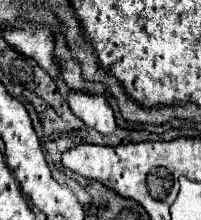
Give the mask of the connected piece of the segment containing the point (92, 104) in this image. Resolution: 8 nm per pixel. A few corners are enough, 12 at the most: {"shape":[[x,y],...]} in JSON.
{"shape":[[64,93],[76,117],[100,135],[116,131],[102,95]]}

